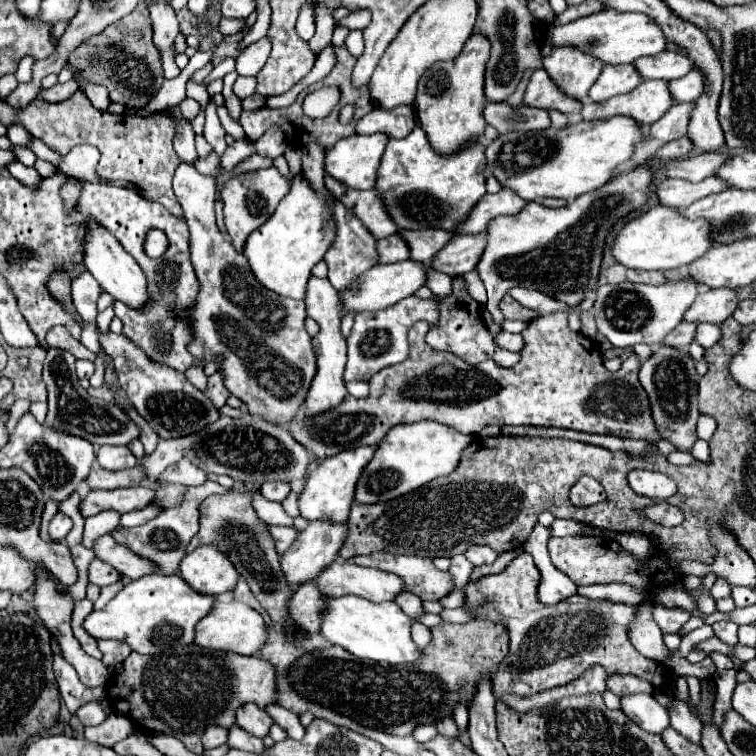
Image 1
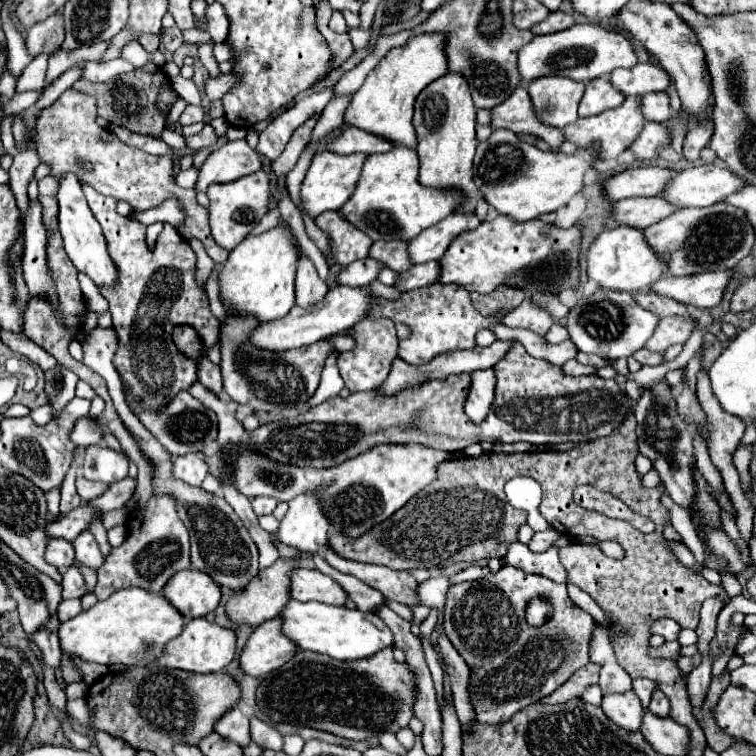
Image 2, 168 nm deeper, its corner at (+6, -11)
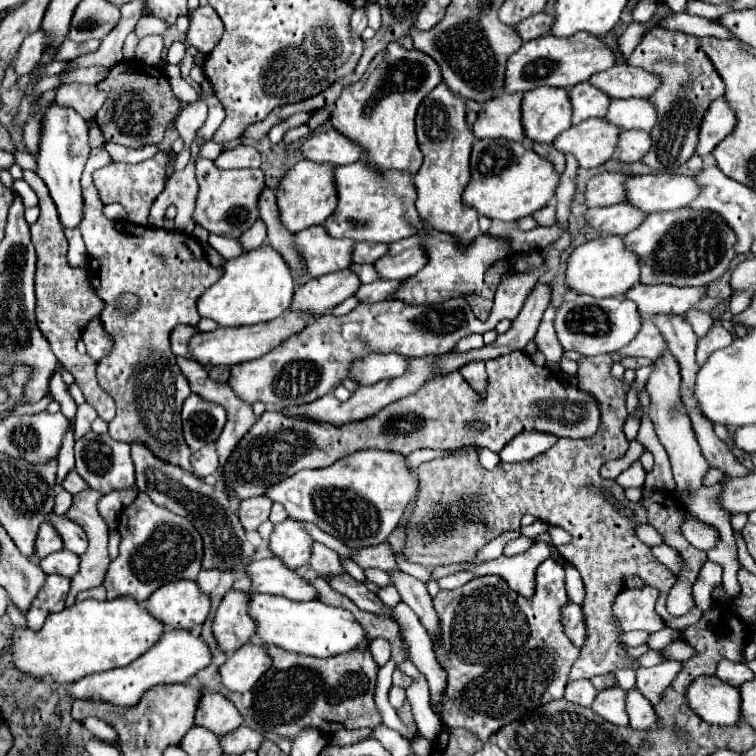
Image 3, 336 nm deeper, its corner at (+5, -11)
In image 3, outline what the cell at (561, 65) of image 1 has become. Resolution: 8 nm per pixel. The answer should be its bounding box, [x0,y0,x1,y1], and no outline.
[522,87,570,143]

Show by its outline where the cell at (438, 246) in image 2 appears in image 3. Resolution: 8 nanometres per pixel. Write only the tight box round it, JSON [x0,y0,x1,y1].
[374,235,426,281]

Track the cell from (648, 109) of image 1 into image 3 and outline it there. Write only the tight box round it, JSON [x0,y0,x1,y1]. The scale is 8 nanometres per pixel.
[552,119,618,169]

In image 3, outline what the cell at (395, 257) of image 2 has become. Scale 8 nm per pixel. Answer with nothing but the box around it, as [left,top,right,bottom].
[352,243,388,263]

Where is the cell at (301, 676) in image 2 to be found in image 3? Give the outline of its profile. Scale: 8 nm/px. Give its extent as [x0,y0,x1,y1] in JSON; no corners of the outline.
[252,645,382,739]

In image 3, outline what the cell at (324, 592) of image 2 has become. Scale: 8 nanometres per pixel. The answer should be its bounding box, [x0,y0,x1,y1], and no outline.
[246,557,316,601]

